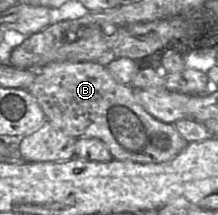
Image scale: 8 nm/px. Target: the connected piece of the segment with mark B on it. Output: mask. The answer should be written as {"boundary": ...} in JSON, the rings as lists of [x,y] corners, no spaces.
{"boundary":[[[53,62],[35,70],[35,79],[28,88],[41,106],[46,120],[76,139],[97,138],[103,141],[115,160],[142,164],[163,163],[176,157],[188,144],[174,124],[162,122],[149,114],[137,101],[131,85],[118,83],[108,70],[92,62]]]}

